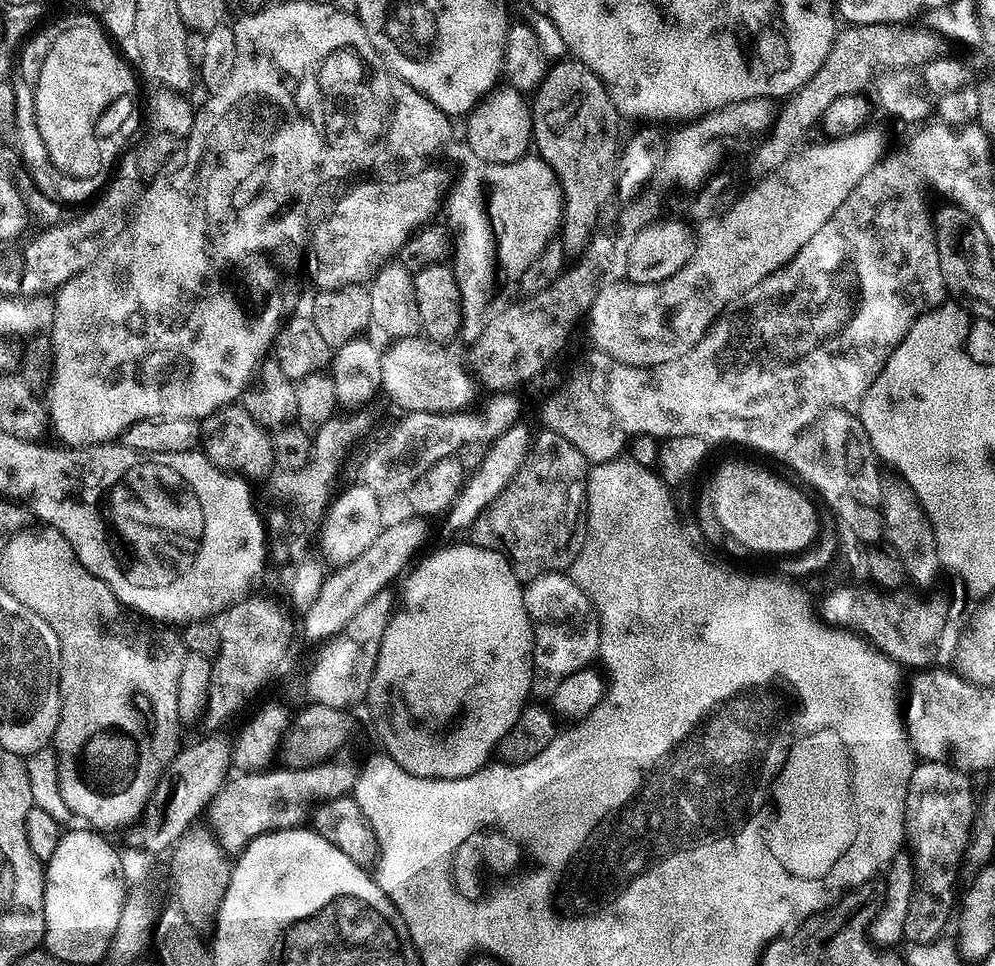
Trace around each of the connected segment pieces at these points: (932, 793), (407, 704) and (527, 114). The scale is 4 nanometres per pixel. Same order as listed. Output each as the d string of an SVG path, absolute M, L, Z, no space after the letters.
M926 760L917 763L912 769L910 786L906 794L904 807L904 826L906 840L910 846L912 862L915 868L915 884L910 898L910 906L906 915L903 939L908 944L930 944L945 935L944 927L948 919L953 919L954 909L958 904L958 888L956 879L960 876L960 863L966 860L968 843L972 838L972 826L975 822L978 805L978 792L972 789L973 777L961 768L954 768L943 760Z
M475 542L440 549L432 558L426 559L408 580L404 586L404 596L402 592L402 599L383 635L382 650L378 650L378 666L374 666L374 674L388 680L388 684L384 684L384 732L378 740L384 744L383 751L410 774L435 780L466 778L493 759L492 751L495 748L497 751L508 737L508 732L520 723L522 710L530 703L528 695L533 695L534 692L532 655L536 649L537 637L532 636L532 620L528 617L531 616L530 609L524 601L525 585L514 574L511 562L502 553L486 550Z
M511 86L499 87L488 99L478 104L466 117L468 129L464 136L468 139L468 148L473 152L475 159L482 164L510 164L529 155L533 147L532 142L532 109L525 93Z

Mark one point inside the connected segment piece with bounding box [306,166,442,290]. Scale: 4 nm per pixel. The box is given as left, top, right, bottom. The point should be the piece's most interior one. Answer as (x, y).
(373, 221)

